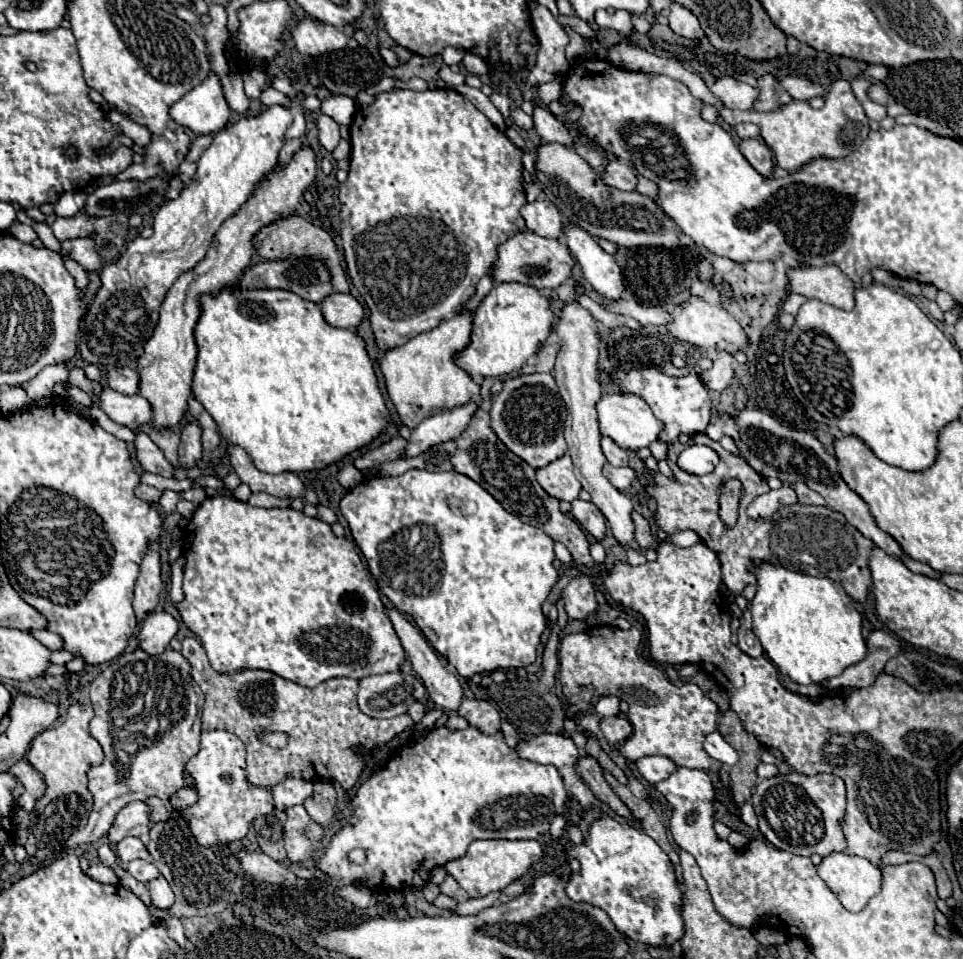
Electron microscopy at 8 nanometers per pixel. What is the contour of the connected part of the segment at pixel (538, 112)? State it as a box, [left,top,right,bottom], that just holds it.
[533,106,579,146]

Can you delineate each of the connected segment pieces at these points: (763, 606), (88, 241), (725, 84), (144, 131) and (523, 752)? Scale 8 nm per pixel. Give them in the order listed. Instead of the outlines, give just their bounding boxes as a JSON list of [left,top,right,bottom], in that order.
[[753,560,867,684],[63,232,103,272],[711,76,759,110],[109,112,151,148],[517,734,581,768]]

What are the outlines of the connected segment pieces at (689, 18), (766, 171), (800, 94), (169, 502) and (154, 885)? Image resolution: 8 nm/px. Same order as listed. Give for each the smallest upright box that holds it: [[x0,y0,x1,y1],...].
[[669,4,703,40],[739,140,773,178],[779,76,823,100],[159,490,179,514],[149,876,173,910]]

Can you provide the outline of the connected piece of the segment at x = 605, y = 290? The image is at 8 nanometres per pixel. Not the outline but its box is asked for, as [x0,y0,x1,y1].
[563,224,623,300]

